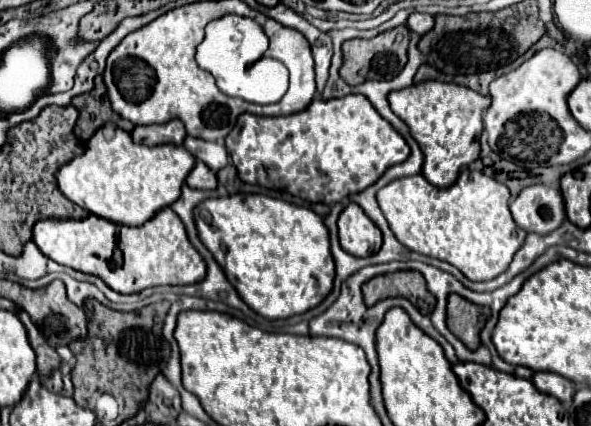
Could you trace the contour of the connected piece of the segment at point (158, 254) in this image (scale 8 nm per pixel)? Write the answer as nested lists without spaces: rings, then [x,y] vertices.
[[[171,208],[159,210],[151,220],[137,228],[137,240],[131,240],[131,256],[127,252],[117,252],[123,250],[121,238],[117,236],[119,228],[121,226],[117,226],[115,222],[93,214],[83,220],[47,218],[39,220],[33,226],[33,242],[45,256],[51,256],[51,260],[55,260],[57,264],[95,274],[109,288],[121,294],[133,294],[161,284],[195,284],[205,278],[205,262],[187,240],[185,228]]]

